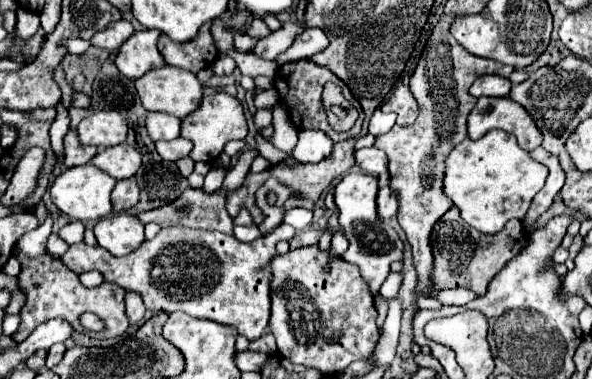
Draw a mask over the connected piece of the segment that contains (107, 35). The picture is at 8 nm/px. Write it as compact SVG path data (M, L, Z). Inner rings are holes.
M116 21L110 27L106 27L106 31L98 31L90 43L92 47L104 49L104 51L116 51L120 49L120 45L134 33L134 27L130 21Z

